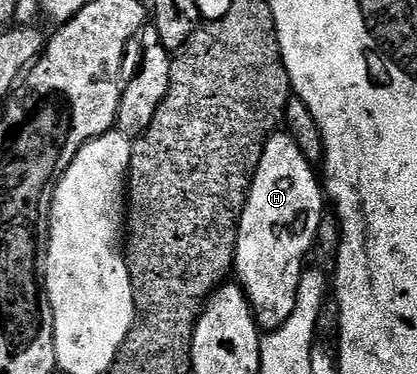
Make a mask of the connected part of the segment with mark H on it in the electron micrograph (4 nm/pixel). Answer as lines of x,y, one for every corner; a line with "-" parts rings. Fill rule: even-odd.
275,133
264,145
264,153
260,157
260,165
254,174
250,192
246,194
246,204
242,210
242,219
238,222
238,243
234,254
234,271
237,282
246,292
246,300
254,311
254,318
263,332
274,333
292,317
292,313
300,305
298,286
304,283
304,264
308,259
307,248
298,247
298,231
306,231
306,239
313,241
317,227
324,216
324,187
314,176
315,168
300,153
300,145
288,133

